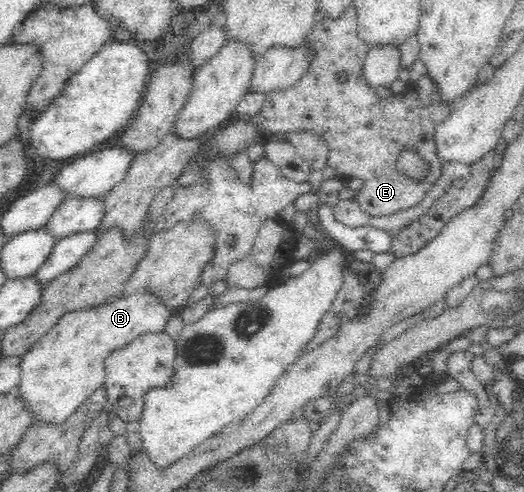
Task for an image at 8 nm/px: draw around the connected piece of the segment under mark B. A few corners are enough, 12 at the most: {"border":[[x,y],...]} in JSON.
{"border":[[150,290],[66,312],[22,356],[18,393],[44,422],[104,386],[106,358],[163,332]]}

